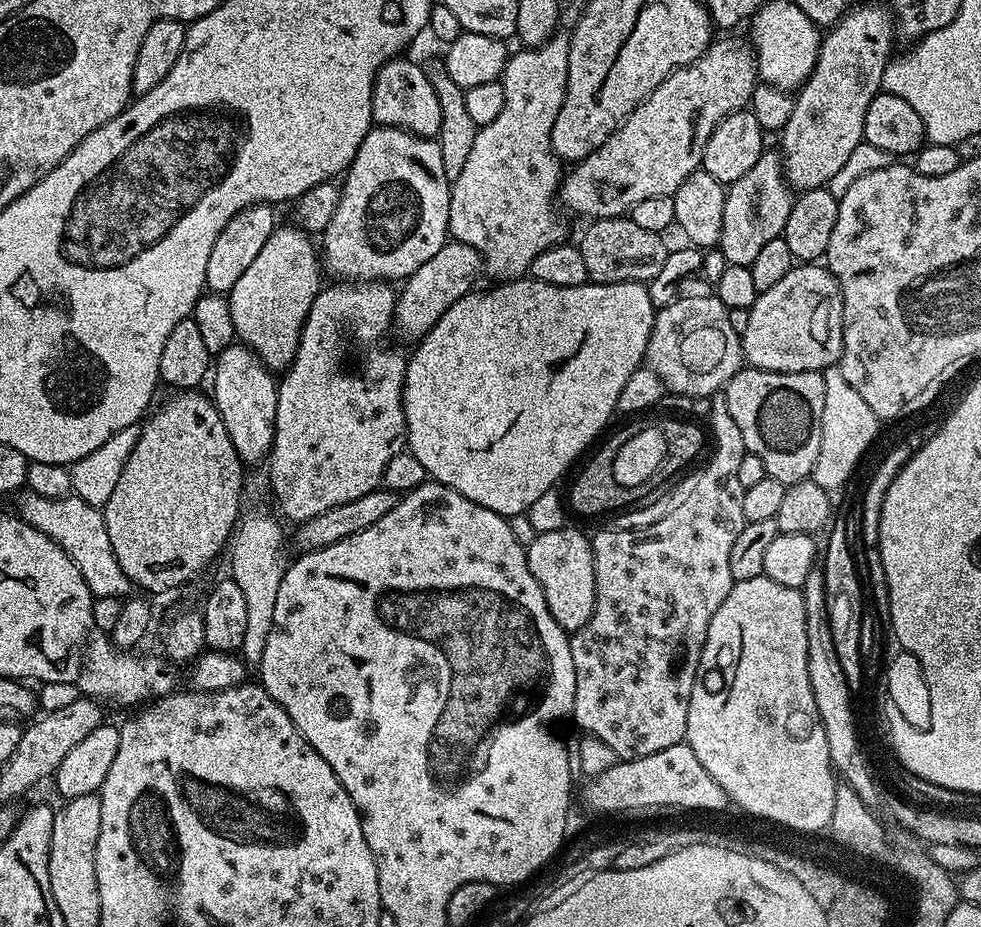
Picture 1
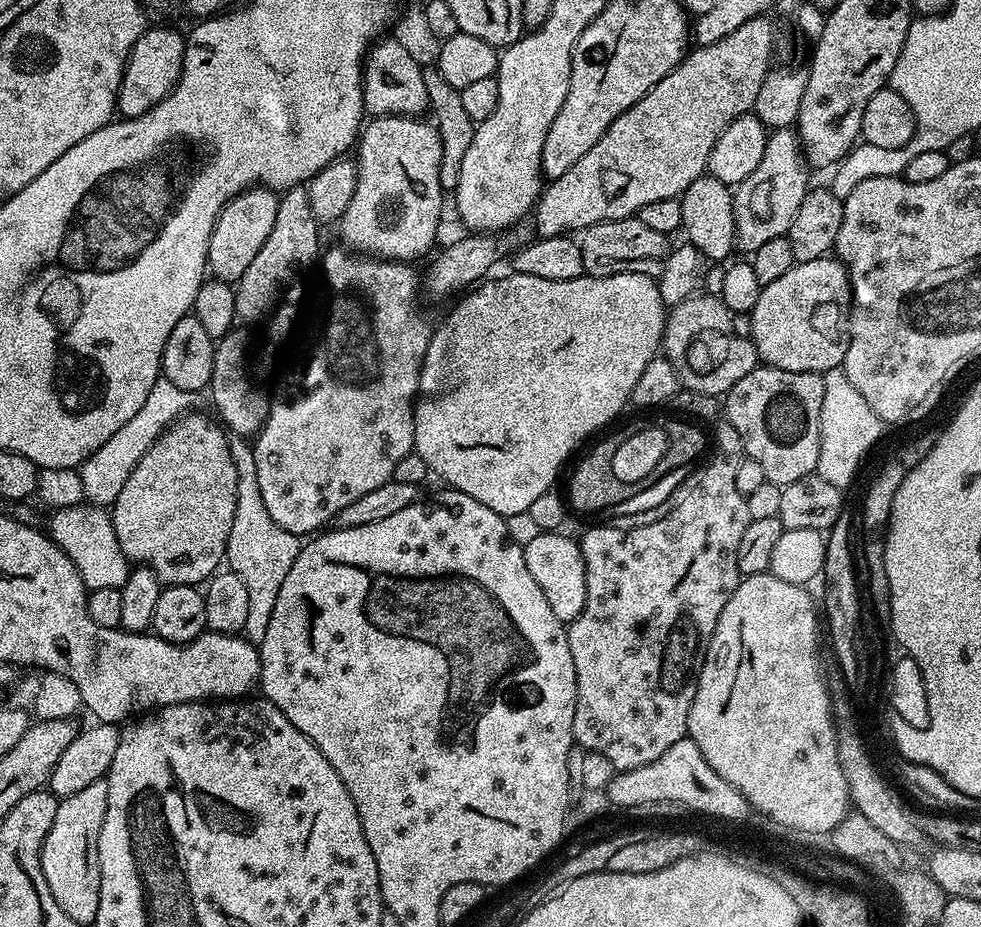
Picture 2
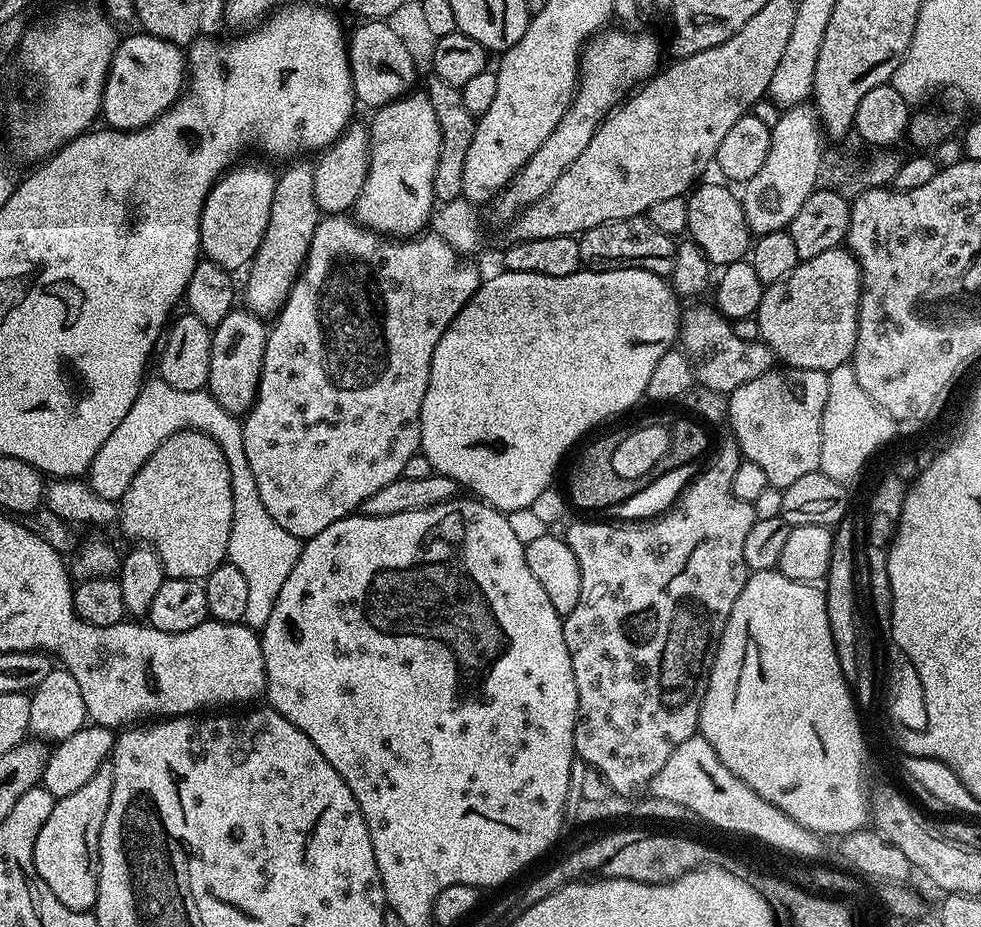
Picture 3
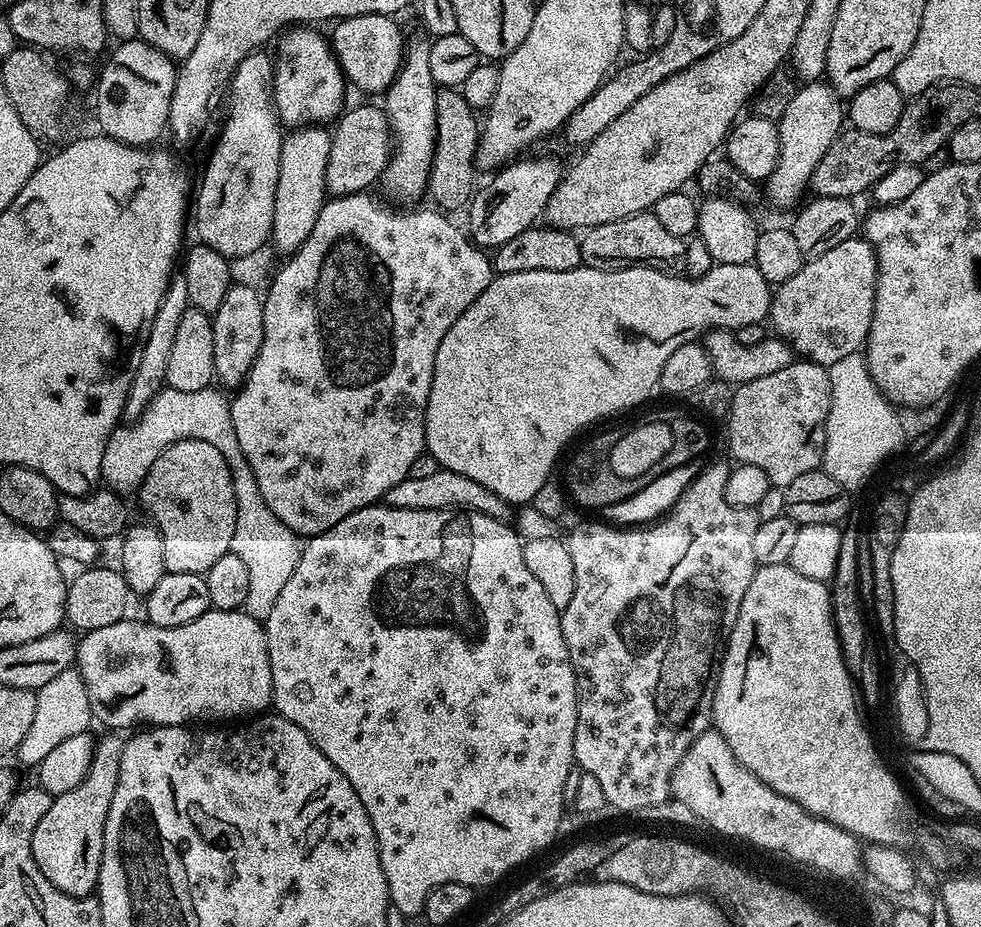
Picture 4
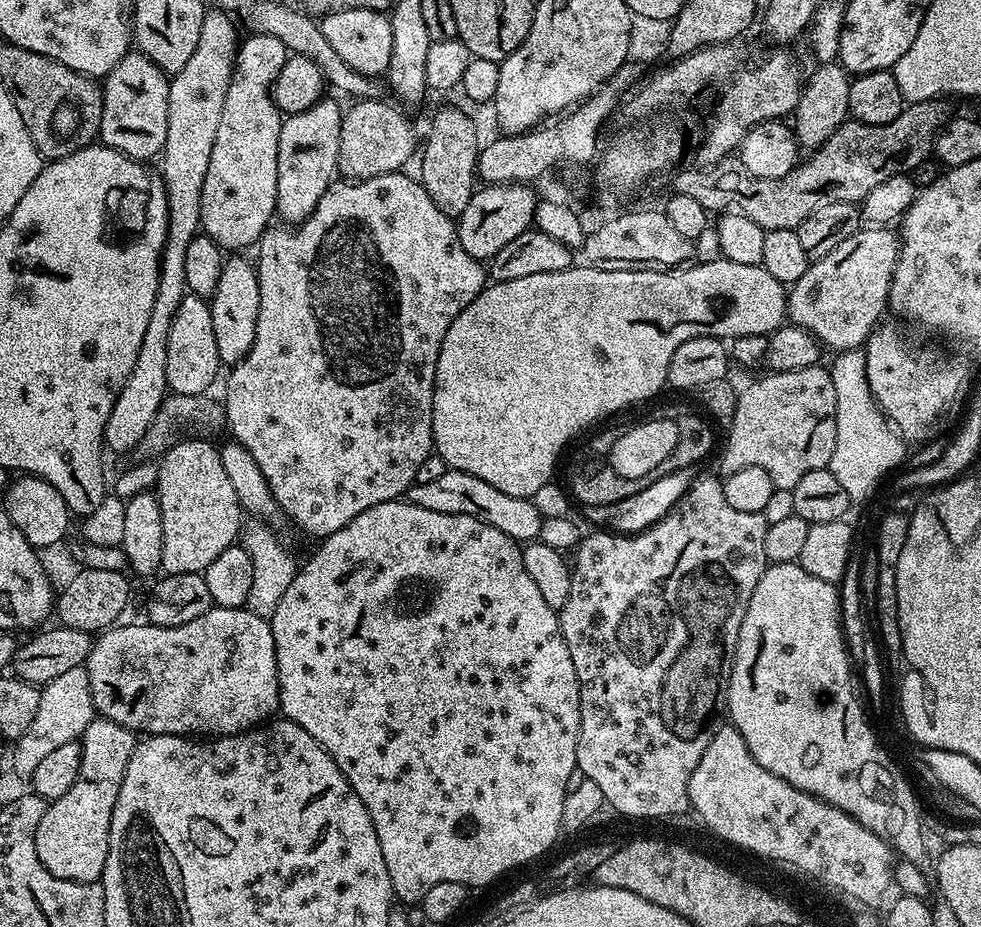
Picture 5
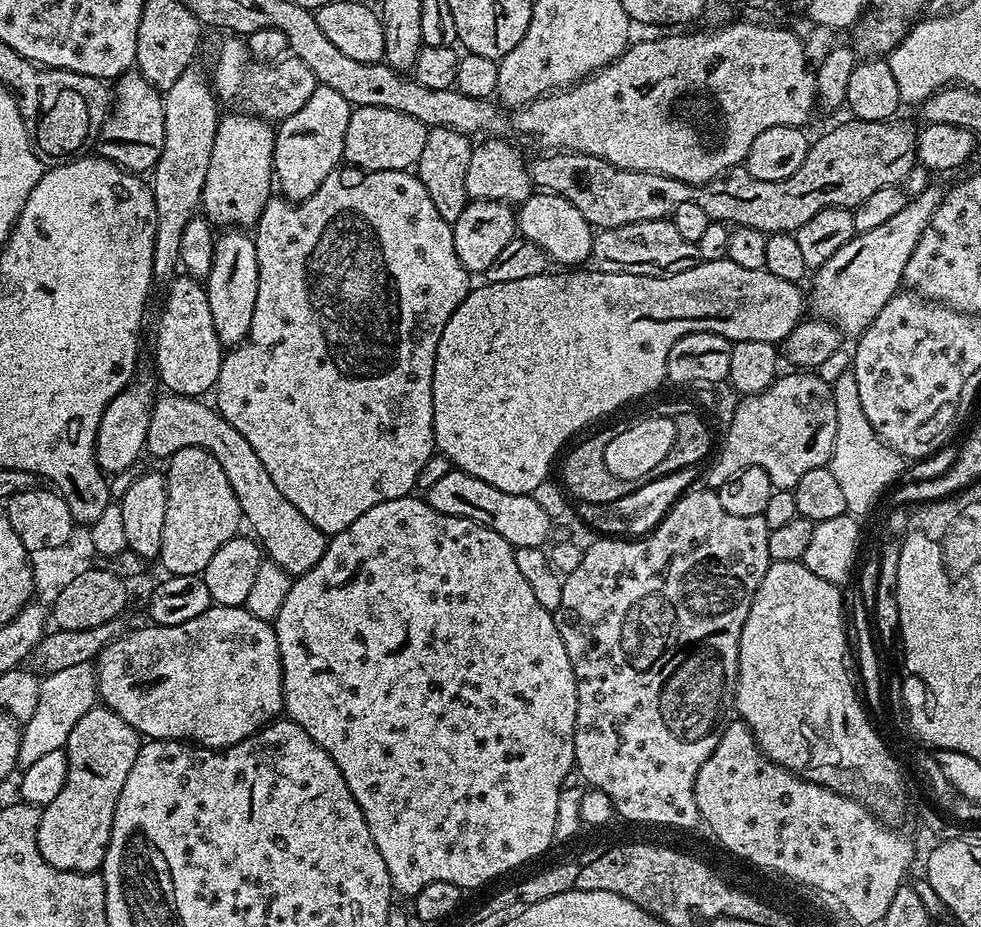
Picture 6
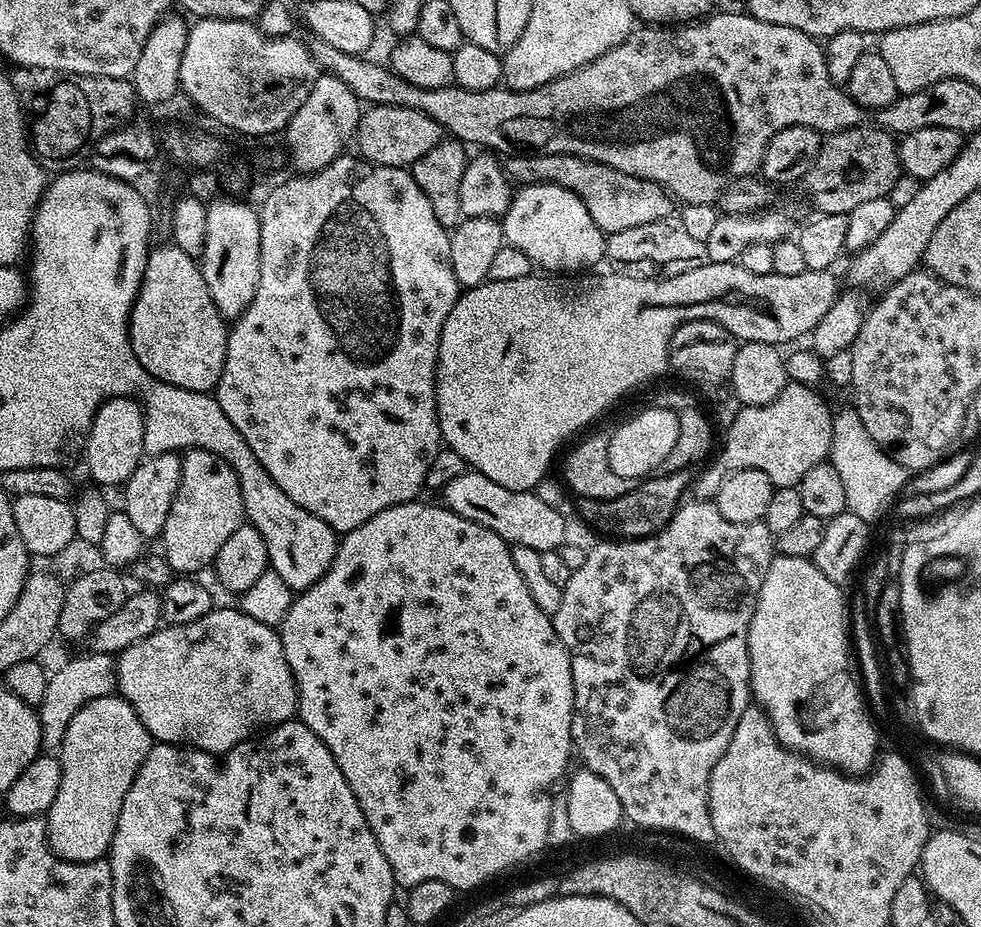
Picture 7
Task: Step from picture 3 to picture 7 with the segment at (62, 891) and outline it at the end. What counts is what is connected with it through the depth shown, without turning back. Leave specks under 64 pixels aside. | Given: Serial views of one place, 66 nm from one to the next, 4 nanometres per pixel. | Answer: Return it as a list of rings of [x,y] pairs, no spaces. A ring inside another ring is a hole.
[[[119,694],[94,698],[70,718],[58,749],[62,782],[58,782],[58,794],[54,794],[54,802],[46,813],[48,846],[55,856],[70,862],[94,862],[109,855],[126,790],[130,790],[153,743],[152,736],[146,726],[142,726],[142,718],[138,718],[134,706],[130,706],[130,702],[126,702]]]

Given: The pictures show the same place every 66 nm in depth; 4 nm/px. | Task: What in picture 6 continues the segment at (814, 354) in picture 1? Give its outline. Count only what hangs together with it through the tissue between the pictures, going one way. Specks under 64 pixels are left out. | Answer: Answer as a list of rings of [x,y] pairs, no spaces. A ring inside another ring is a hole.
[[[932,182],[917,196],[911,197],[894,218],[882,222],[874,230],[857,232],[842,250],[837,250],[820,268],[815,269],[810,288],[810,308],[821,320],[828,320],[845,337],[858,338],[878,318],[878,313],[890,298],[901,291],[906,262],[918,246],[918,238],[932,221],[934,210],[944,200],[945,189]]]

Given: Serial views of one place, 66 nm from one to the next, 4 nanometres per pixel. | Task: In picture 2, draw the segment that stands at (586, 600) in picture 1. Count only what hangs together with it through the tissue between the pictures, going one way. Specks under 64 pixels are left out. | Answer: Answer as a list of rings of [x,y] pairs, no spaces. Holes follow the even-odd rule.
[[[542,530],[538,538],[523,545],[523,550],[526,570],[530,570],[530,574],[534,574],[534,582],[542,586],[542,594],[546,594],[550,610],[554,610],[559,620],[571,622],[582,614],[586,606],[586,566],[579,543],[564,534],[560,530]]]

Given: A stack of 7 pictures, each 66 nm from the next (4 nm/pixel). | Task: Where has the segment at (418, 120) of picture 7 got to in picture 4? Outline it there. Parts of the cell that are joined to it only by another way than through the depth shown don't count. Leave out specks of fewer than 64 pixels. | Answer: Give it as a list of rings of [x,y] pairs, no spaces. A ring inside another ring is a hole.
[[[360,104],[346,112],[335,121],[336,129],[330,132],[330,156],[324,167],[324,186],[329,197],[368,192],[371,184],[381,179],[392,154],[392,133],[388,130],[388,116],[383,107]]]

